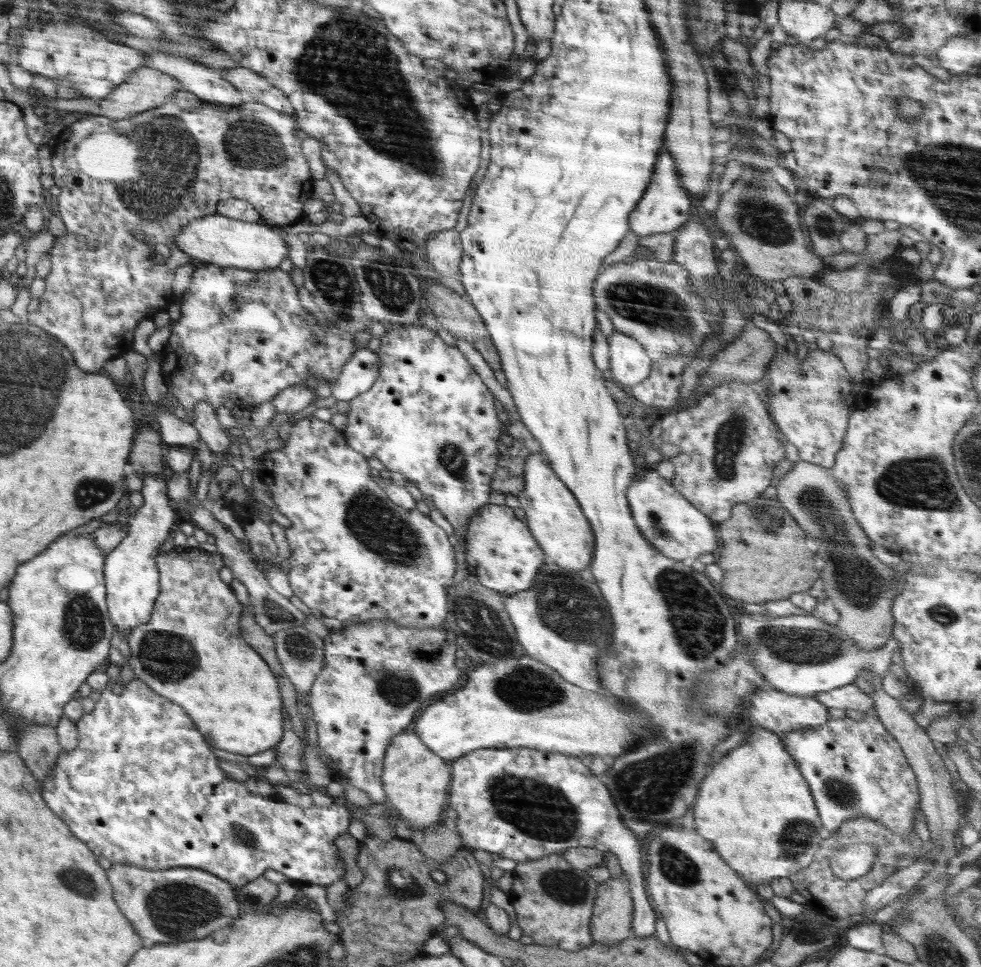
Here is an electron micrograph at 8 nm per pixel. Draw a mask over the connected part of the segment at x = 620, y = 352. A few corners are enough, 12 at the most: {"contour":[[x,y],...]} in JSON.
{"contour":[[616,330],[607,339],[614,382],[630,388],[652,361],[638,341]]}

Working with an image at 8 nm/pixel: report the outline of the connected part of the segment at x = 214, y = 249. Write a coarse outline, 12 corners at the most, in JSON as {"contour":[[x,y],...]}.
{"contour":[[221,214],[174,238],[195,264],[250,270],[289,258],[263,221]]}

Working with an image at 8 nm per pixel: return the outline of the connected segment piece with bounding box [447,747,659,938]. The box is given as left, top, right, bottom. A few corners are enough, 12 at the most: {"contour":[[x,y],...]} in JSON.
{"contour":[[477,748],[447,804],[473,849],[516,862],[612,852],[655,934],[643,853],[577,757]]}

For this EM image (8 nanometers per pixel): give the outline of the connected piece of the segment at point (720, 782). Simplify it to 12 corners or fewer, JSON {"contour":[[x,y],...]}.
{"contour":[[754,727],[702,782],[694,831],[752,887],[830,833],[780,735]]}

